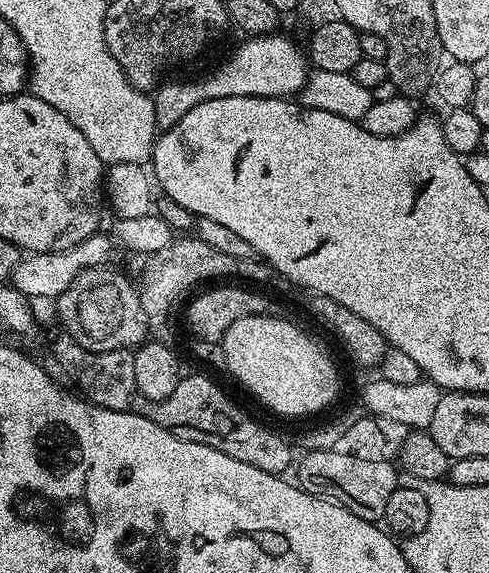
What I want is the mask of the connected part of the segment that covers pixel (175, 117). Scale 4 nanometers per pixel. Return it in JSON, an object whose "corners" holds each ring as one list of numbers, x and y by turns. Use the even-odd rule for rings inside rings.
{"corners":[[283,33,256,35,242,40,239,51,235,51,208,79,199,79,196,83,160,82,154,88,155,125,166,129,177,125,189,109,201,105,210,99,233,97,234,95,256,95,262,99,282,99,300,94,309,76,309,59,304,48,299,47]]}

